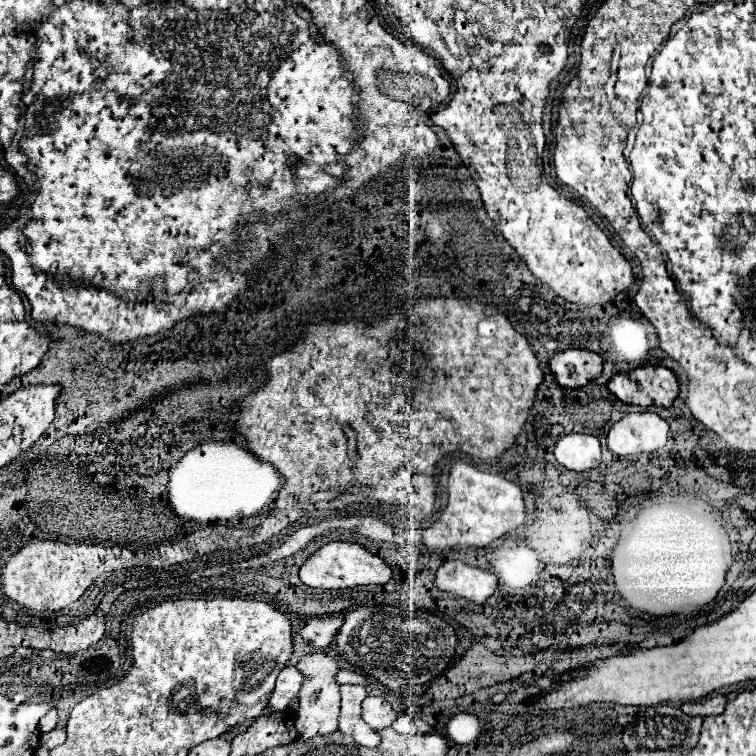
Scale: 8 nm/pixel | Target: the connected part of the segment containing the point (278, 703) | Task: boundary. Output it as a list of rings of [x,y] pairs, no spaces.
[[[286,666],[276,680],[276,688],[268,700],[266,712],[290,712],[290,704],[298,696],[302,682],[304,676],[300,674],[300,670],[294,666]]]

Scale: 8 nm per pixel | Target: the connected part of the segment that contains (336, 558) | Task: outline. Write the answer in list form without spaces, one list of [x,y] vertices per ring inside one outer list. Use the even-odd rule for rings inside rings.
[[[328,542],[320,550],[316,550],[300,568],[300,580],[306,586],[322,588],[322,590],[354,588],[360,584],[386,584],[390,576],[392,576],[392,568],[382,558],[370,554],[364,546],[350,542]]]

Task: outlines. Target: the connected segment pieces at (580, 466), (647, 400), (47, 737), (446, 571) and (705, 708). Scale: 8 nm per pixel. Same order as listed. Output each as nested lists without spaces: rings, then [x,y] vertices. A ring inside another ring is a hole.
[[[564,434],[554,448],[556,460],[568,470],[584,472],[600,464],[600,440],[592,434]]]
[[[644,366],[618,372],[606,382],[608,390],[624,404],[636,406],[672,406],[678,394],[678,382],[672,370],[662,366]]]
[[[54,728],[54,730],[44,732],[40,736],[40,746],[46,748],[46,750],[52,750],[52,748],[60,746],[64,740],[66,740],[66,730],[64,728]]]
[[[460,560],[444,562],[436,572],[436,586],[452,596],[468,598],[482,604],[498,586],[498,578],[490,570],[468,566]]]
[[[710,694],[702,700],[686,702],[680,708],[682,708],[682,712],[686,712],[690,716],[710,716],[710,714],[720,714],[724,706],[726,706],[726,696],[724,694]]]

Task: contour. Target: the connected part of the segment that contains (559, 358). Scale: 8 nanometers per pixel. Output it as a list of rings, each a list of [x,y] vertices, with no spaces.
[[[564,350],[556,352],[548,366],[562,388],[580,388],[602,372],[602,358],[590,350]]]

